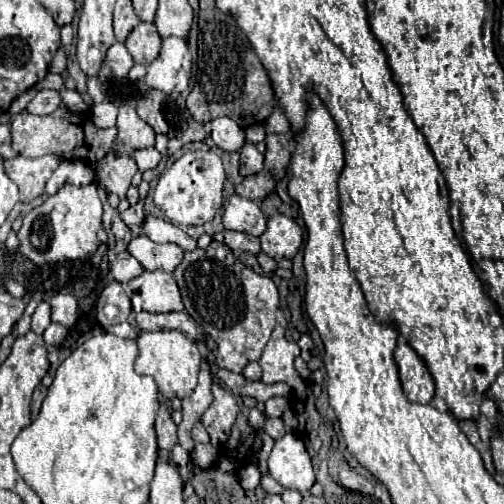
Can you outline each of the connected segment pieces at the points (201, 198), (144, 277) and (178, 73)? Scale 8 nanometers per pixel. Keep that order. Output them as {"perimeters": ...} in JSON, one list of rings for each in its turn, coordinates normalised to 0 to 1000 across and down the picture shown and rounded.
{"perimeters":[[[[387,298],[363,306],[343,325],[343,361],[331,365],[331,373],[312,369],[304,381],[304,401],[335,440],[351,448],[395,448],[419,440],[427,421],[438,413],[446,355],[448,343],[433,304],[423,298]]],[[[308,536],[284,540],[252,563],[252,579],[264,603],[264,615],[292,619],[355,619],[363,615],[359,583],[343,544]]],[[[335,71],[319,83],[319,103],[312,119],[292,131],[288,167],[312,175],[327,187],[363,183],[379,155],[379,107],[371,79]]]]}

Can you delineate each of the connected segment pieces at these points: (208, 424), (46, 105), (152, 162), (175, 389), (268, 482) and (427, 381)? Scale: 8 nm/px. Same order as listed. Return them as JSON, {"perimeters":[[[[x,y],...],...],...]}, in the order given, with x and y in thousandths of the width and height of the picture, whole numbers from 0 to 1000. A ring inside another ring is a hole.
{"perimeters":[[[[423,762],[423,786],[427,786],[427,794],[403,821],[399,837],[419,865],[419,881],[427,889],[435,889],[454,869],[454,857],[458,857],[458,845],[474,817],[474,806],[470,806],[462,782],[450,778],[446,770],[438,770],[435,762]]],[[[77,179],[69,194],[54,206],[54,222],[89,230],[89,226],[109,222],[117,210],[121,210],[121,194],[113,179]]],[[[280,294],[280,298],[268,298],[260,302],[260,313],[272,321],[272,333],[280,341],[296,337],[296,333],[308,333],[319,317],[319,306],[308,298],[308,294]]],[[[315,655],[315,659],[280,659],[272,671],[276,702],[268,714],[268,738],[304,746],[312,758],[315,778],[339,794],[339,790],[367,790],[375,786],[391,766],[391,738],[399,702],[391,694],[391,683],[371,671],[355,655]]],[[[522,944],[518,948],[518,968],[530,976],[530,980],[562,980],[562,964],[554,956],[546,956],[538,944]]],[[[792,679],[784,690],[784,718],[808,790],[815,798],[851,802],[863,786],[863,758],[843,714],[808,679]]]]}

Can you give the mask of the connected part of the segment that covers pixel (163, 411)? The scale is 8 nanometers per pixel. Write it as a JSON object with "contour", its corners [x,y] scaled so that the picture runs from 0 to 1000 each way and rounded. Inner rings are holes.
{"contour":[[[323,802],[315,810],[312,833],[308,833],[308,853],[312,853],[312,881],[319,897],[335,897],[351,881],[351,845],[339,833],[335,810]]]}

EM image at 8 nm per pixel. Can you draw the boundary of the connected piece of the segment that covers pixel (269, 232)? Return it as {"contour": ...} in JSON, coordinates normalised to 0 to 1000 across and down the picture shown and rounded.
{"contour":[[[546,425],[530,437],[530,456],[518,468],[518,484],[522,500],[542,516],[577,516],[601,484],[601,456],[589,448],[585,437],[562,425]]]}

